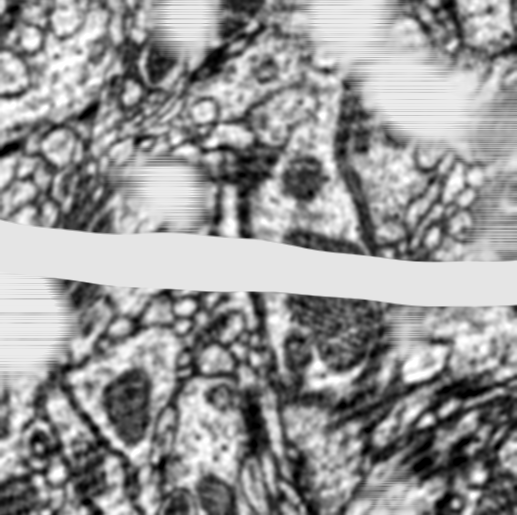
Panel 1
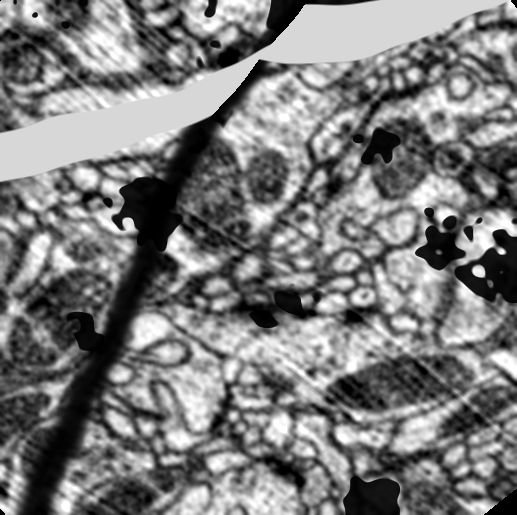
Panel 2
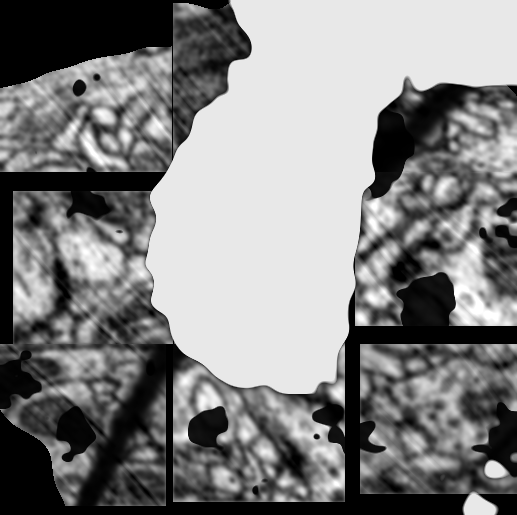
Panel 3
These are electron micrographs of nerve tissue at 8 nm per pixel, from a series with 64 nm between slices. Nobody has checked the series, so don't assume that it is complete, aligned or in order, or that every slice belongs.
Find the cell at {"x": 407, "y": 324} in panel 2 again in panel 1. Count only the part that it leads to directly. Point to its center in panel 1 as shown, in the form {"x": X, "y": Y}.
{"x": 119, "y": 328}

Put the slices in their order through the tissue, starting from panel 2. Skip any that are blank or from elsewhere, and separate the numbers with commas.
2, 3, 1

